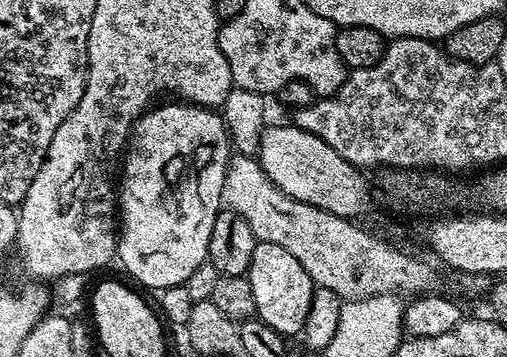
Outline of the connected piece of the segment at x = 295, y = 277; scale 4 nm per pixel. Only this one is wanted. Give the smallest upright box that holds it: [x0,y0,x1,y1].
[248,241,316,335]

